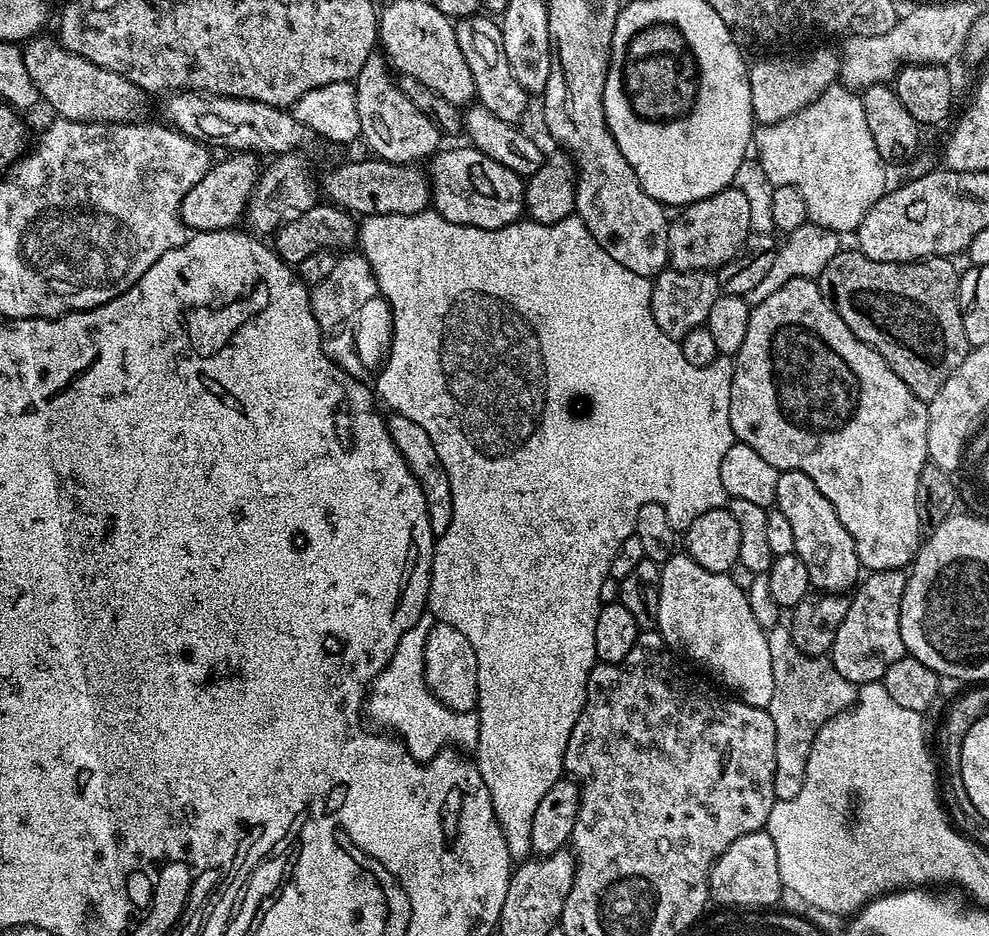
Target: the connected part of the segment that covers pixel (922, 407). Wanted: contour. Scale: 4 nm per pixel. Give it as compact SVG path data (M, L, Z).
M794 276L787 280L774 294L770 294L764 300L755 301L750 314L750 326L746 326L746 339L734 357L732 369L732 385L730 386L730 426L732 435L737 441L750 450L755 450L770 462L779 472L804 472L822 494L834 506L834 514L838 514L838 522L846 526L850 538L854 538L854 550L858 550L861 569L868 572L881 572L882 570L904 570L920 552L922 532L920 536L920 504L918 498L918 478L922 474L924 465L929 463L928 443L926 442L926 430L928 429L928 406L923 400L919 400L890 370L890 366L868 344L863 344L853 332L848 329L846 322L842 322L835 307L826 299L825 289L821 288L815 279L806 276Z

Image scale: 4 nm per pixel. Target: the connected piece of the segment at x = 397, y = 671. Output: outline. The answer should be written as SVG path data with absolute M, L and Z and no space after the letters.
M425 614L402 634L398 646L392 651L390 662L376 675L366 697L366 716L376 724L386 724L396 730L395 735L408 747L413 758L421 762L431 761L443 748L457 744L460 748L475 749L478 742L480 717L475 711L459 712L446 707L428 689L424 677L423 654L426 638L430 634L434 620Z

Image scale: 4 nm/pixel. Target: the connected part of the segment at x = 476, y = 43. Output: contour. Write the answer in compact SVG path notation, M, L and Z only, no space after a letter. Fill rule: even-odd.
M480 14L463 17L456 25L456 37L462 48L463 57L474 78L477 101L492 114L498 115L503 121L519 123L530 100L527 93L517 82L510 70L510 64L504 52L504 36L501 27L491 21L491 17Z

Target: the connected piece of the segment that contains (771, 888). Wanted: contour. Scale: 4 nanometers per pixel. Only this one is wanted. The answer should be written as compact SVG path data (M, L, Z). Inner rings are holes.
M766 830L751 832L738 838L716 859L706 881L711 899L720 906L735 906L740 910L757 910L766 898L776 897L776 873L778 850L774 850L774 838Z

